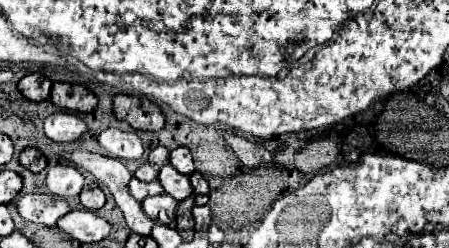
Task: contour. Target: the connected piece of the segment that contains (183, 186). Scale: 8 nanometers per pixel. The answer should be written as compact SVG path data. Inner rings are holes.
M166 163L166 165L160 169L158 181L162 183L164 191L166 191L168 195L172 195L174 199L178 199L178 201L182 201L182 199L186 199L186 197L190 197L190 195L194 193L188 175L176 171L170 163Z

